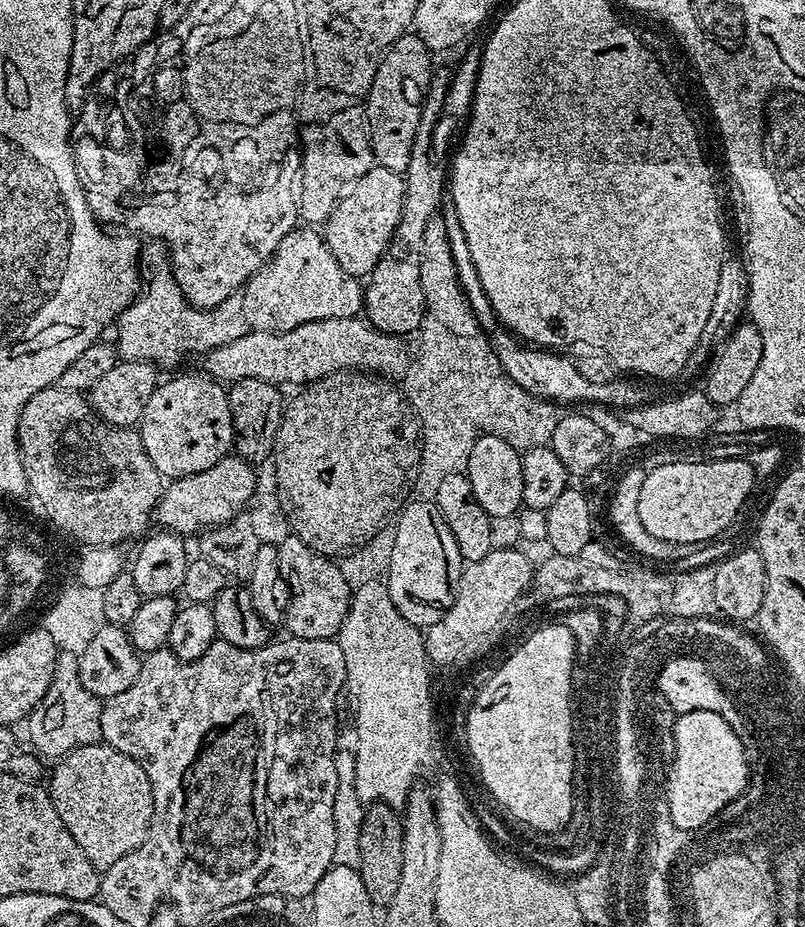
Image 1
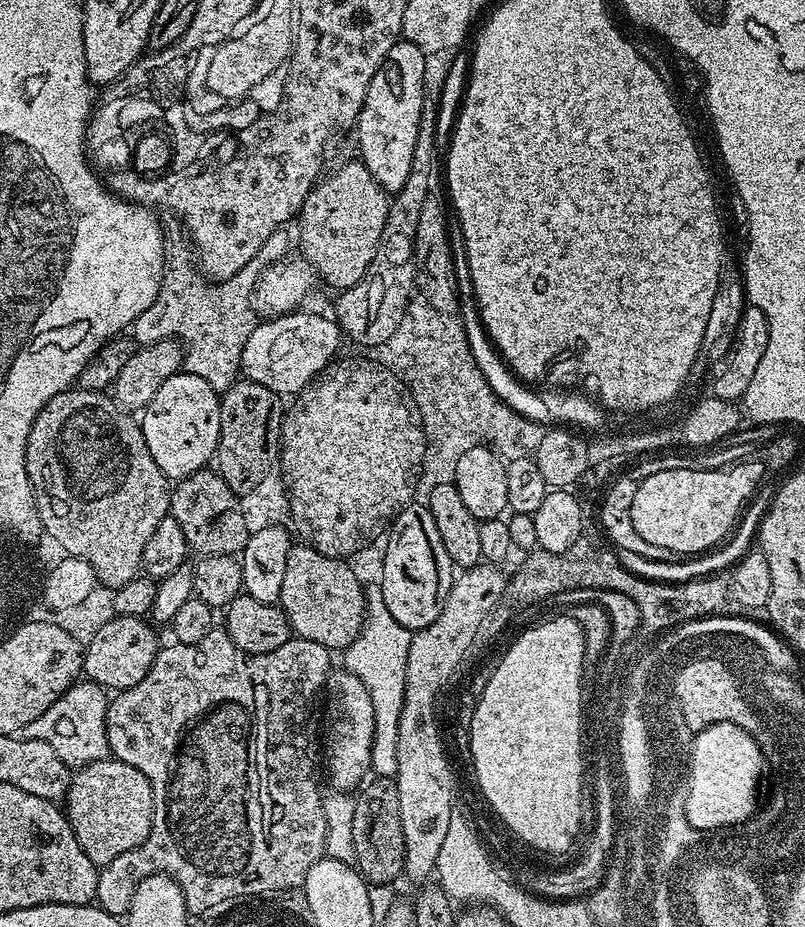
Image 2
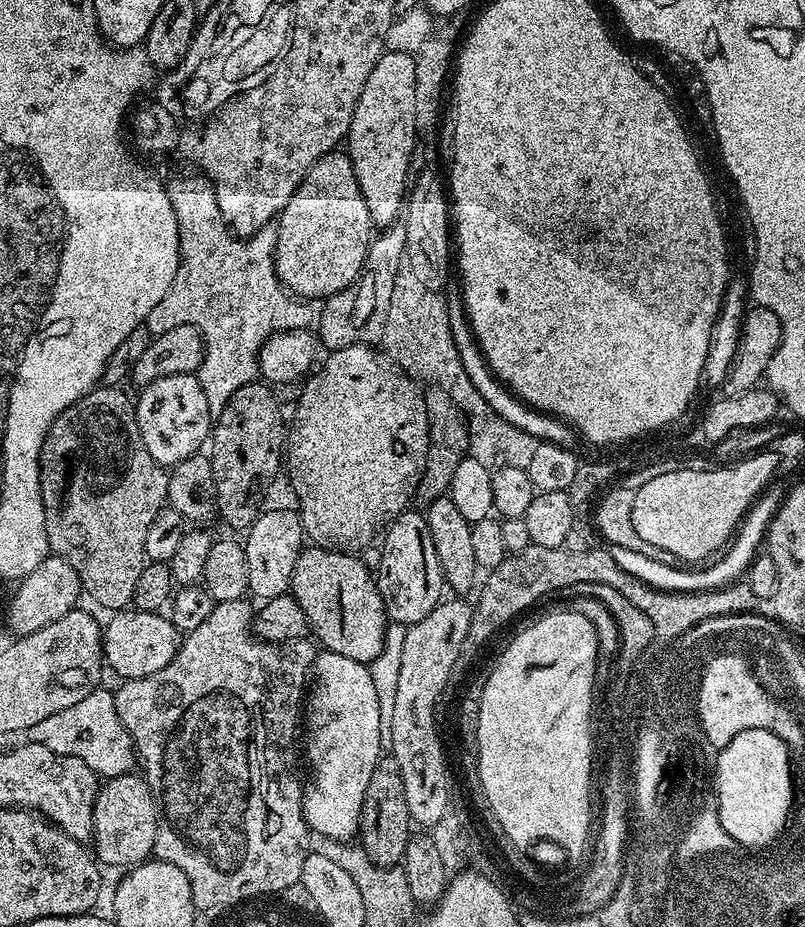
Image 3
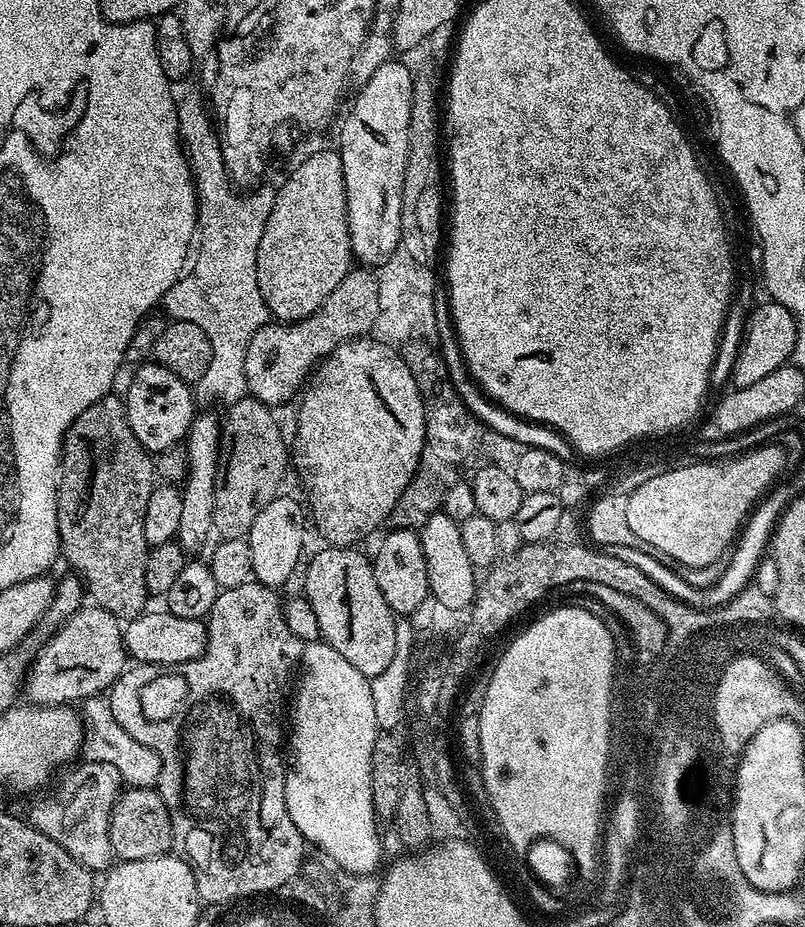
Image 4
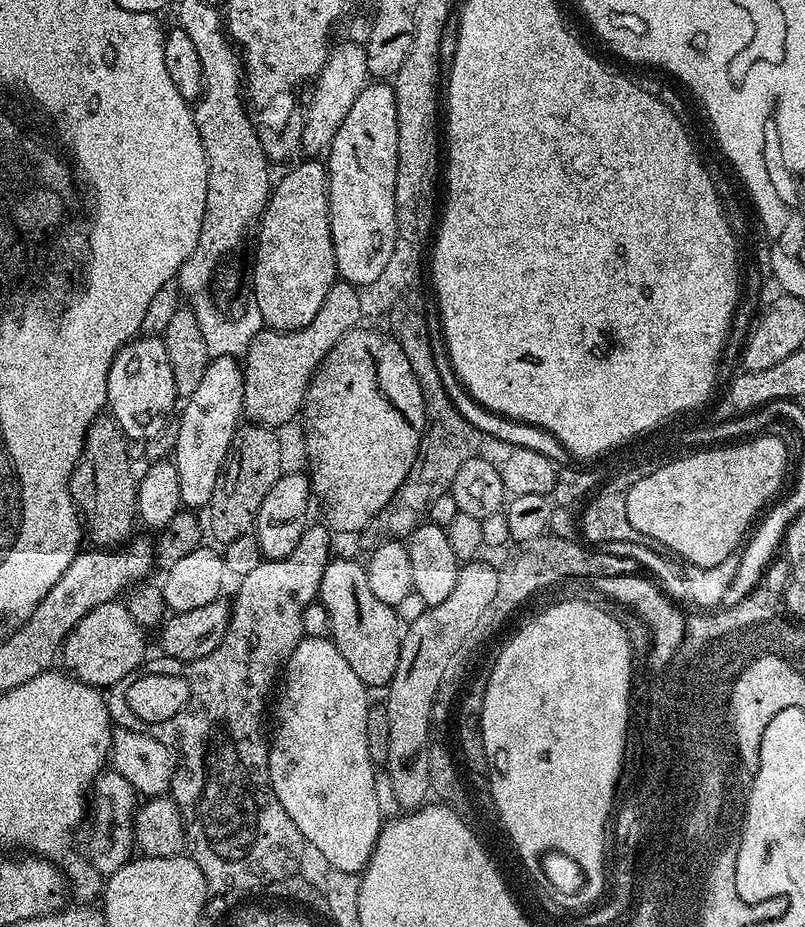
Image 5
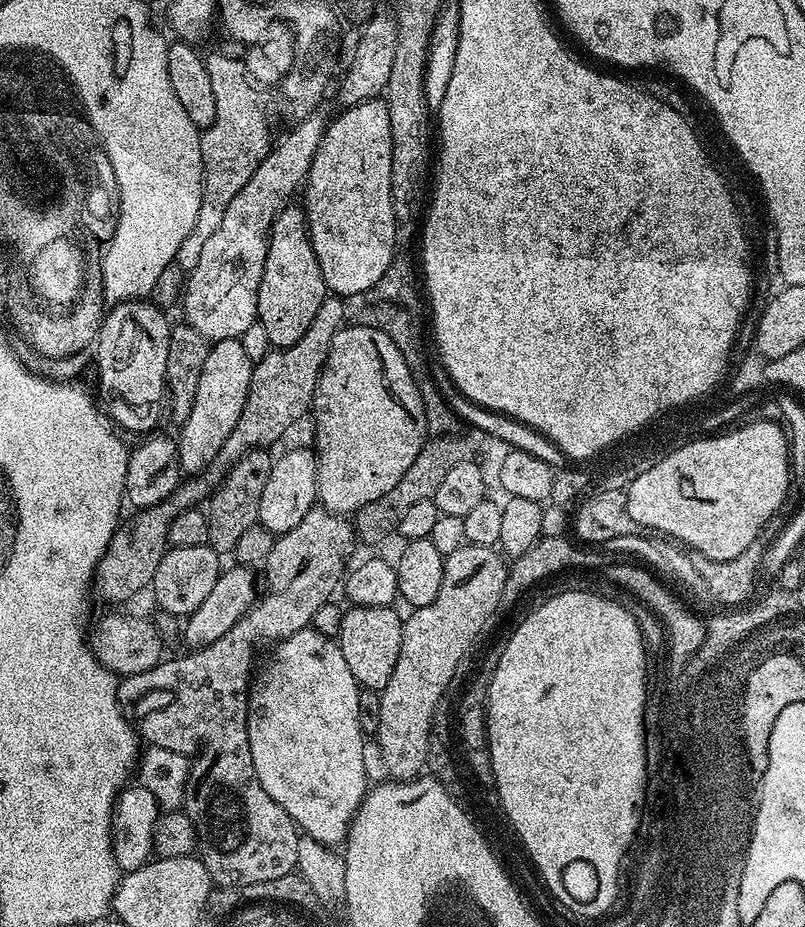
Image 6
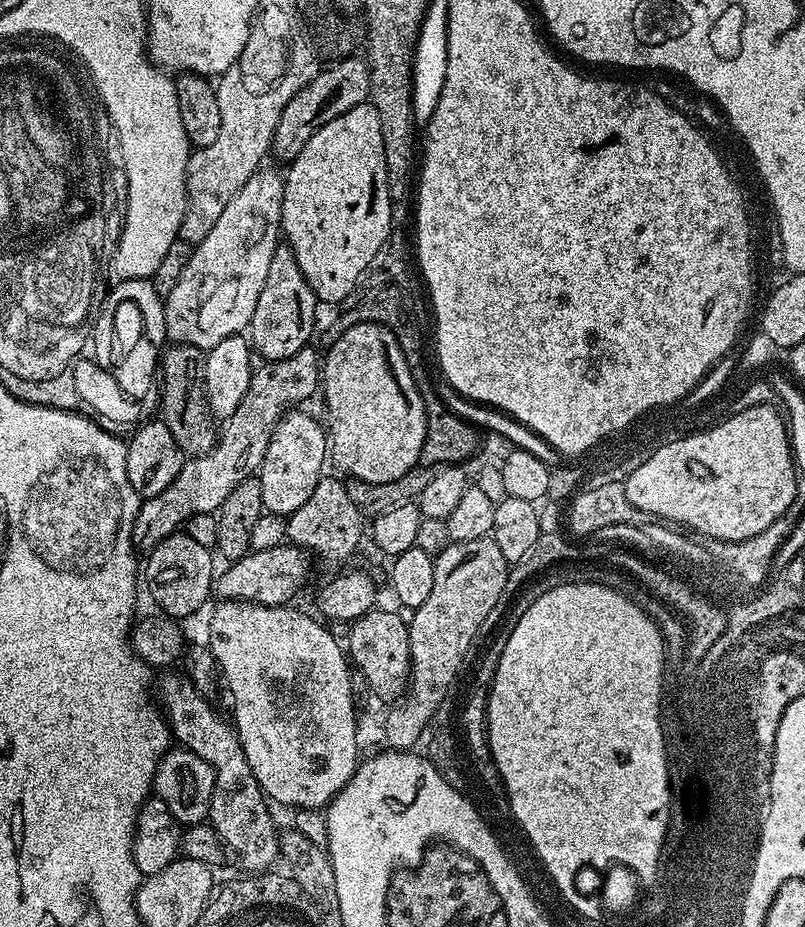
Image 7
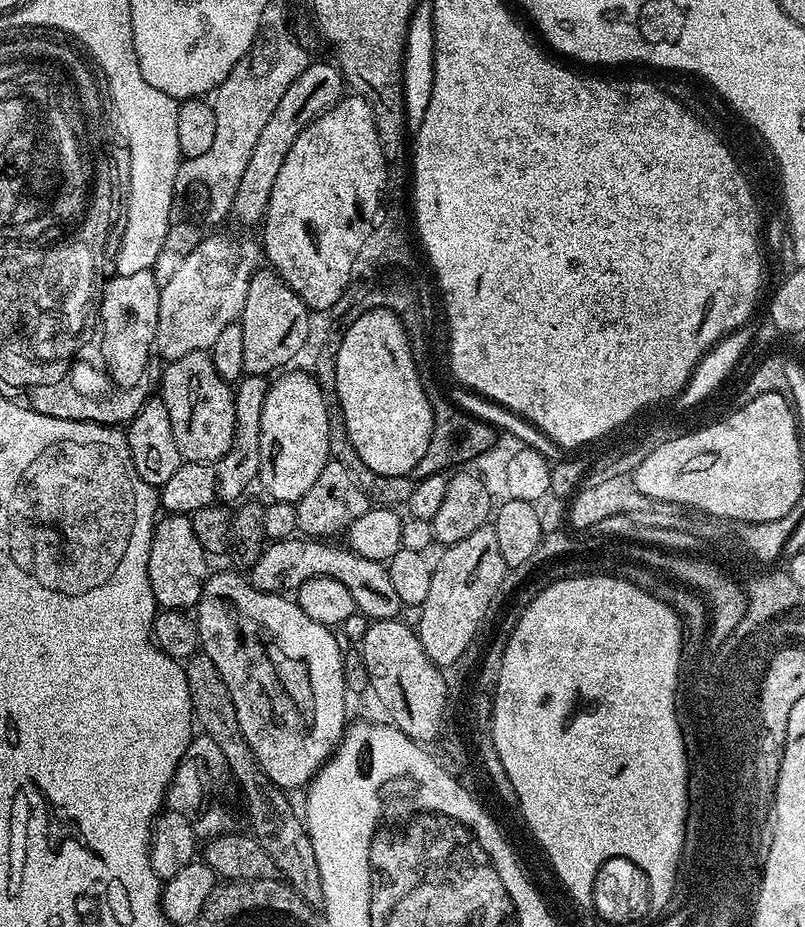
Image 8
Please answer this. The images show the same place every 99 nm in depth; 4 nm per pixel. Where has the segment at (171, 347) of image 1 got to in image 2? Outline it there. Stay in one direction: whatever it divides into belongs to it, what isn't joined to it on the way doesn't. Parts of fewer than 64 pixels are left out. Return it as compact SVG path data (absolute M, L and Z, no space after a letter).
M168 214L163 217L162 227L164 277L158 298L150 302L147 310L142 310L130 329L131 335L140 346L163 340L179 340L186 349L183 371L198 374L198 378L206 378L212 388L223 390L235 384L241 375L242 346L246 346L246 338L250 338L258 323L252 291L256 289L258 278L265 268L289 255L287 231L281 230L272 235L255 258L238 270L238 274L213 282L200 271L181 221Z

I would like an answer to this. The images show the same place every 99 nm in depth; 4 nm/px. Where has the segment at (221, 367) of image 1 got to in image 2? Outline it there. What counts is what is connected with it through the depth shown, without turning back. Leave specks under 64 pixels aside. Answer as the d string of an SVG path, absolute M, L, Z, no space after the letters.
M297 310L287 316L273 316L257 323L256 329L246 338L246 346L242 346L240 370L243 379L258 382L258 386L266 386L266 390L274 390L281 394L299 394L327 364L337 359L342 348L342 333L339 323L331 315L319 316L316 312Z

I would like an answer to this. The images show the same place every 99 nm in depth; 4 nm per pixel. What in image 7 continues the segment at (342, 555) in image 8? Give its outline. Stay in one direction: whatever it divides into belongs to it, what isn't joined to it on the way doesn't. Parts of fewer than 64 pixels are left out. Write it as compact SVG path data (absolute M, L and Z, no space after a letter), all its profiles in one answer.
M287 542L274 546L274 550L249 551L241 560L231 561L221 576L219 573L214 592L220 600L245 600L251 604L278 608L295 601L292 599L307 582L312 564L314 560L309 553Z

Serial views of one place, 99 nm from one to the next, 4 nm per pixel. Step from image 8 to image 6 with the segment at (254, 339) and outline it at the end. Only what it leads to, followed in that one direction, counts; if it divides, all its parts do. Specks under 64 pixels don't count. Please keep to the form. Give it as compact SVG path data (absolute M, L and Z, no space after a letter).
M303 207L283 208L278 218L274 218L274 226L268 235L266 266L258 286L256 318L264 331L265 341L272 348L294 346L294 342L310 330L325 295L322 270L308 237L308 219L304 217Z

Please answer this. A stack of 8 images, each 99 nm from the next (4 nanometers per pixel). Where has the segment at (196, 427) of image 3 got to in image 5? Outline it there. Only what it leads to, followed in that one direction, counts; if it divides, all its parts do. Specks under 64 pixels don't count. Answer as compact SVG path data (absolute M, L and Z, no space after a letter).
M140 334L120 347L106 378L106 394L107 411L125 430L131 430L136 420L160 416L178 403L174 370L170 370L170 354L166 354L166 346L160 336Z

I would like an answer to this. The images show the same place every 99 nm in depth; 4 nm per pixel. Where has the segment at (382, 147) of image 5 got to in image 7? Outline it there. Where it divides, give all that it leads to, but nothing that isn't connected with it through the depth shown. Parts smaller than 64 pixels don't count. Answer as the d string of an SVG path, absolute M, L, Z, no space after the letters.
M365 102L346 110L346 114L334 118L334 122L326 122L287 165L280 231L294 258L298 258L298 268L310 290L314 290L317 301L337 305L343 302L348 288L352 288L352 280L356 280L368 256L376 252L384 232L388 232L392 199L386 174L386 152L380 152L381 138L382 118L371 102Z

